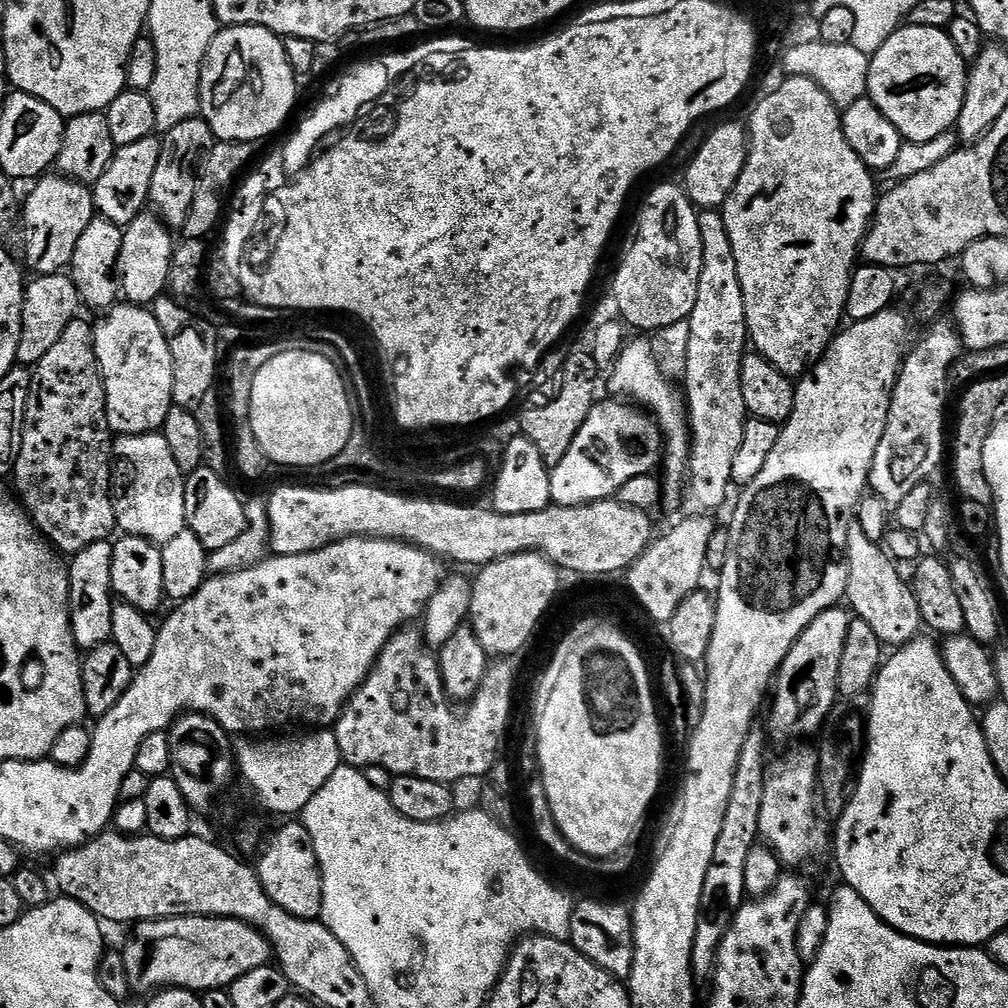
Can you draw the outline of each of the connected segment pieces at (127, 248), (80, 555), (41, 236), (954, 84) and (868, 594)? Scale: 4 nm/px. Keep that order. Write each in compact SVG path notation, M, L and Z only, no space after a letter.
M145 210L124 228L122 250L116 263L118 288L129 304L151 306L169 287L168 271L172 265L173 233L159 216Z
M108 540L94 542L94 546L86 546L86 550L75 553L71 560L68 568L68 613L72 633L77 648L97 648L112 638L112 544Z
M45 174L31 185L28 197L22 200L22 216L24 212L24 260L23 263L33 268L33 273L50 276L67 269L74 258L74 246L78 246L78 238L82 238L82 230L97 219L96 203L92 197L92 188L87 184L79 184L63 174Z
M909 23L897 28L886 42L882 42L879 50L872 53L866 96L874 102L874 106L878 106L878 110L882 110L882 114L886 114L886 118L890 118L890 122L894 122L907 143L921 144L930 142L930 138L938 138L938 134L955 129L956 119L962 110L967 81L966 62L958 54L947 31L943 28L927 28Z
M855 522L848 527L846 559L848 562L846 604L854 613L855 619L868 623L874 629L874 634L878 634L881 644L885 646L899 646L917 639L922 632L922 621L916 595L912 593L905 577L904 580L900 577L901 569L893 563L887 551L880 544L870 542L870 538L862 534L860 525Z

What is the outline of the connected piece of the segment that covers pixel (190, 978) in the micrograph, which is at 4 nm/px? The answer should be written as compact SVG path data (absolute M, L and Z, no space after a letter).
M168 916L164 920L141 920L131 929L132 941L122 948L126 964L126 978L130 978L133 993L151 994L161 988L188 988L203 994L212 988L227 989L242 974L258 970L269 963L274 953L267 938L256 928L241 920L227 920L221 916Z

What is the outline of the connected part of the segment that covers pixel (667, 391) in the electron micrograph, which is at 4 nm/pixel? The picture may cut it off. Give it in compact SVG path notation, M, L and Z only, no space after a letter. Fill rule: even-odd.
M629 339L627 343L625 343L622 351L618 354L615 364L611 365L612 388L616 391L613 393L615 393L617 397L627 398L629 401L639 405L641 409L647 410L652 419L656 421L656 425L660 427L660 434L662 437L662 472L664 468L664 476L662 475L662 500L665 505L679 505L682 500L682 493L686 488L688 458L690 455L690 421L688 419L688 406L681 389L669 379L669 376L661 370L658 362L655 360L655 356L652 353L651 339L640 339L644 340Z

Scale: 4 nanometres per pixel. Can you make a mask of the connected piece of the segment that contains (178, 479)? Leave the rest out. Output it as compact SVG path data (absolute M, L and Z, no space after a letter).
M163 431L117 435L114 440L114 452L132 467L132 485L128 488L128 497L116 504L116 527L129 536L141 536L151 544L163 546L186 530L186 473L178 470L174 462L174 453L166 443Z

